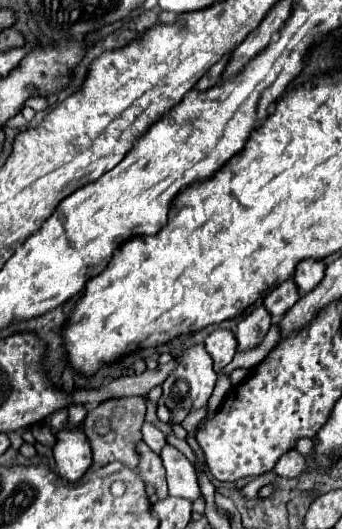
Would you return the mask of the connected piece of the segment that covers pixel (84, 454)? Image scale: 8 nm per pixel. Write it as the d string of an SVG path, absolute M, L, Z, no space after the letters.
M70 404L70 418L68 426L56 434L56 446L54 446L54 460L60 478L66 482L78 482L84 478L84 474L92 466L92 448L86 440L86 436L78 430L80 420L86 416L86 408L82 404Z

